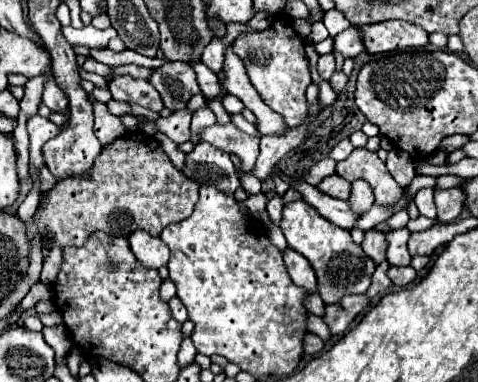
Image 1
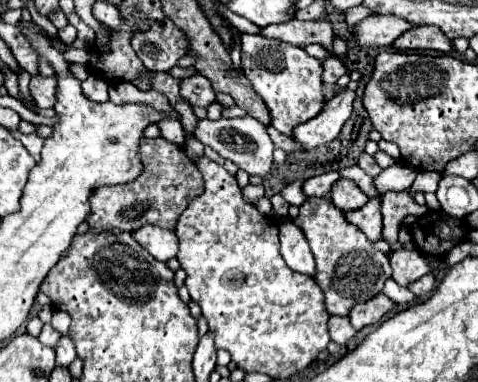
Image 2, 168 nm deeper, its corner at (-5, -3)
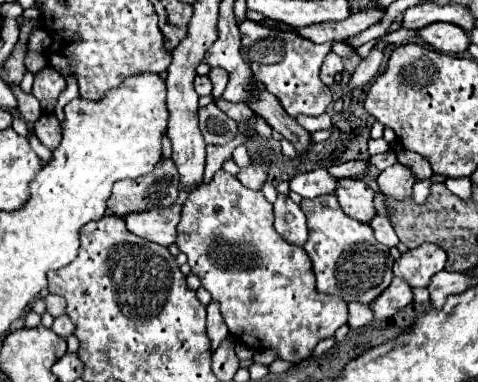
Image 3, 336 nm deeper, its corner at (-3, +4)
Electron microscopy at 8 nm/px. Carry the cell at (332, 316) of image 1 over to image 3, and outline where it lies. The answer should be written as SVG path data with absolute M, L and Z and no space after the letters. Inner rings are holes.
M399 276L393 278L393 282L389 284L389 288L371 304L375 318L385 320L391 318L397 310L405 308L407 304L413 302L413 290L409 284L405 284L405 280L401 280Z

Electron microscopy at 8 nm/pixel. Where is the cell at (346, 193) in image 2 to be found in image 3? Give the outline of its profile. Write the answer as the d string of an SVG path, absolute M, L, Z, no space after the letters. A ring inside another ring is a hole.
M355 178L339 180L335 196L339 198L339 204L345 210L345 214L357 218L359 222L367 224L377 214L377 208L373 204L375 192L363 180L355 180Z

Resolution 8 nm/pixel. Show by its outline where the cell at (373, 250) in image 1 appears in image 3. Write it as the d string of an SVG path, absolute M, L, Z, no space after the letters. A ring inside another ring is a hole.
M397 162L395 166L391 166L389 170L383 170L379 174L377 184L383 194L397 198L397 200L403 200L403 198L411 196L411 190L415 184L415 174L407 166Z

